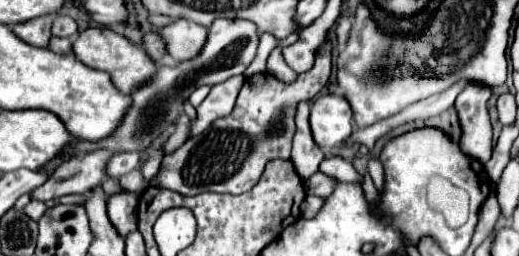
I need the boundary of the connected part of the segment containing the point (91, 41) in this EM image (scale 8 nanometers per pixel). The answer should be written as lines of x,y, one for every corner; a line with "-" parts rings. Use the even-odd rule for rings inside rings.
105,27
85,29
83,33
79,33
75,43
73,43
73,55
91,69
107,71
111,75
113,85
125,95
129,95
137,85
145,83
157,71
155,63
151,61
151,57
145,53
143,47
131,45
123,35
117,35

